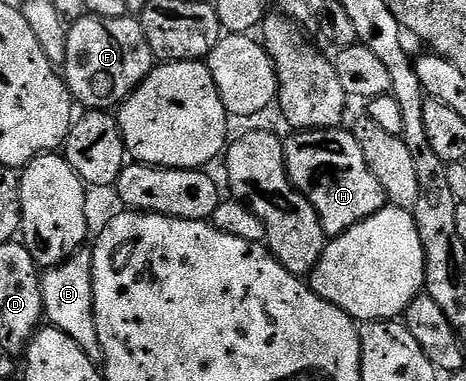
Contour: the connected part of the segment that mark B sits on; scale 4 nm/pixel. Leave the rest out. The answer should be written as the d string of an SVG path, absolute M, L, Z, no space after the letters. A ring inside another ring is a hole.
M80 250L55 268L46 269L41 276L43 285L43 314L50 327L61 330L61 334L69 334L89 358L99 362L103 359L101 342L97 338L97 322L95 321L95 307L93 306L93 262L91 253Z

